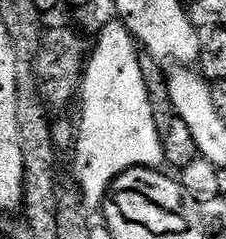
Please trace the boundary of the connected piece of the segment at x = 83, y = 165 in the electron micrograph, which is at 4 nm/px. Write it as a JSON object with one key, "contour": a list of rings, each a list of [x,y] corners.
{"contour":[[[119,21],[106,24],[101,29],[96,43],[94,39],[90,58],[84,69],[82,80],[84,108],[80,111],[80,123],[78,119],[78,134],[74,144],[77,179],[75,182],[78,184],[85,208],[99,208],[108,198],[108,188],[112,186],[115,179],[122,173],[131,170],[132,167],[156,169],[164,163],[164,144],[162,136],[155,128],[153,114],[150,111],[146,85],[143,83],[142,70],[139,69],[139,55],[140,51],[136,40]]]}

